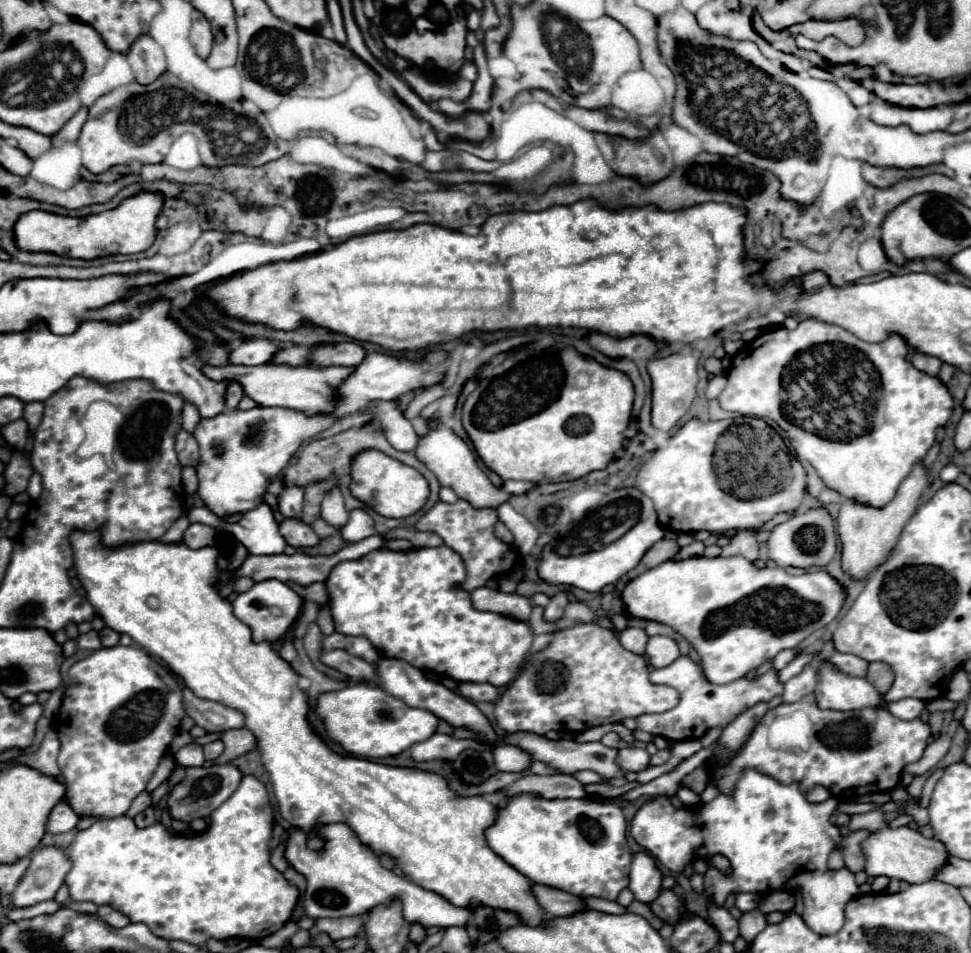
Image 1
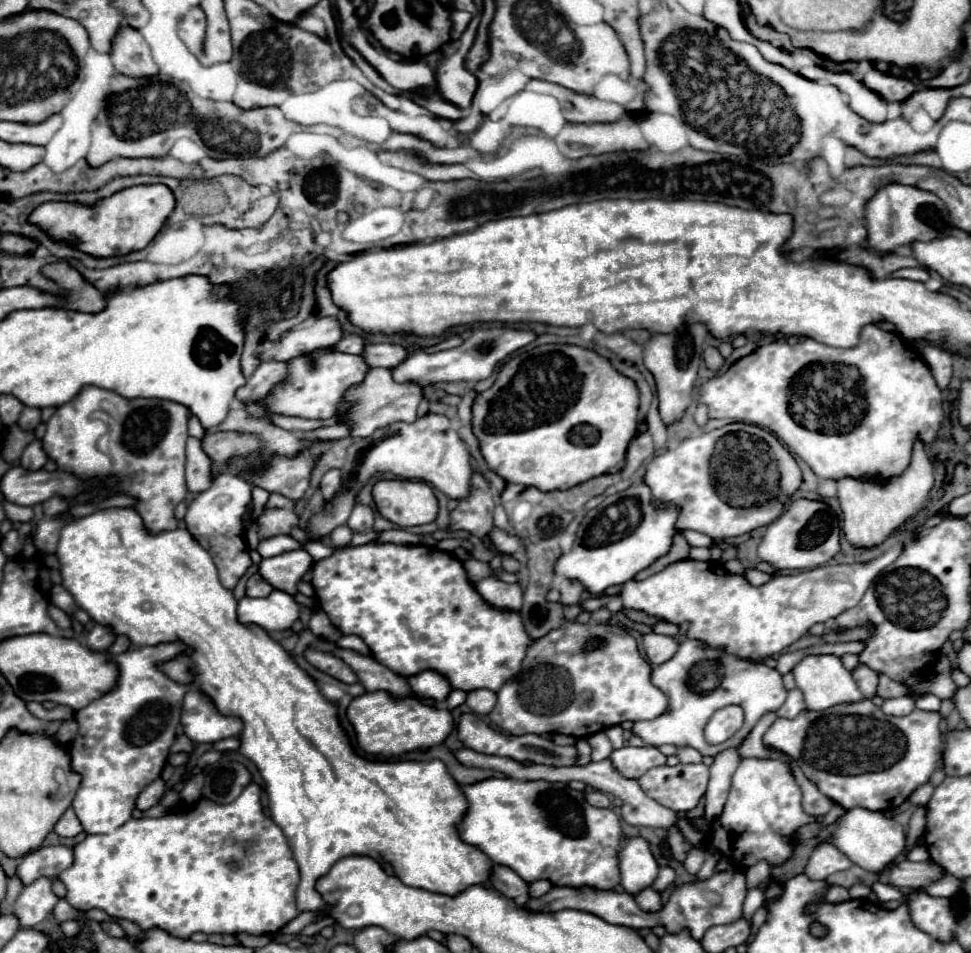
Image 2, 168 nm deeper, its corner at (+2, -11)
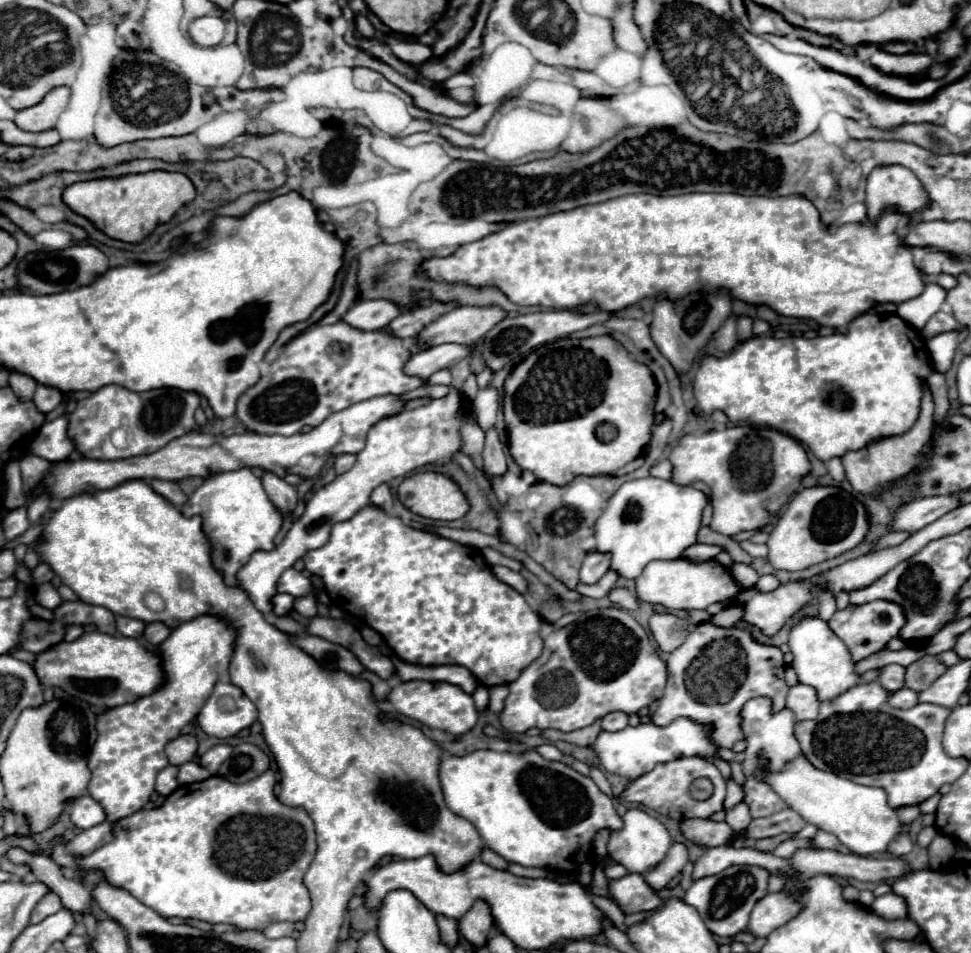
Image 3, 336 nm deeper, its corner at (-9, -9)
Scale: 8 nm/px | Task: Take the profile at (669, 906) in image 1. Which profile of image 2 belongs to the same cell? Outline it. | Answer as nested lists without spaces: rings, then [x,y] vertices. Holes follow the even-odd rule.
[[[645,888],[637,898],[635,902],[641,906],[641,910],[645,912],[659,912],[663,908],[663,902],[661,902],[661,894],[655,892],[653,888]]]

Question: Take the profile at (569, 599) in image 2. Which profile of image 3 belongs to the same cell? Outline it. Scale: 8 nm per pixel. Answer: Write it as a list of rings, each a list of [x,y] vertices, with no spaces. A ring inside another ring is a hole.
[[[590,552],[582,564],[580,570],[580,582],[584,584],[594,584],[598,582],[610,568],[610,554],[608,552]]]

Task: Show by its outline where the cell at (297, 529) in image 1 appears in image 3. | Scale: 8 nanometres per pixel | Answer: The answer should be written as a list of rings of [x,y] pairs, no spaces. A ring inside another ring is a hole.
[[[264,472],[262,474],[262,486],[264,486],[268,498],[280,510],[286,510],[286,512],[294,510],[294,504],[298,502],[298,496],[296,496],[294,486],[290,486],[288,482],[284,482],[284,478],[276,476],[274,472]]]

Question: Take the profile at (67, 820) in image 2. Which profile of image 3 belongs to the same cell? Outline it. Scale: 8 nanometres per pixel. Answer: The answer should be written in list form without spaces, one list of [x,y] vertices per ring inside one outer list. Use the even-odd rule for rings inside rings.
[[[90,794],[76,798],[68,806],[68,814],[70,814],[70,820],[74,822],[74,826],[78,826],[80,830],[92,828],[106,820],[106,812],[104,812],[102,804],[98,804]]]

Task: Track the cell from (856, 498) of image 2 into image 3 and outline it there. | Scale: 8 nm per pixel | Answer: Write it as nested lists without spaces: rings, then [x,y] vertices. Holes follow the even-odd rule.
[[[922,382],[922,400],[920,400],[920,416],[914,422],[914,426],[900,434],[900,436],[888,436],[888,438],[878,438],[872,440],[868,446],[856,450],[856,452],[846,452],[842,456],[842,464],[846,470],[846,478],[852,484],[852,488],[860,494],[872,494],[878,488],[890,484],[896,478],[902,478],[904,474],[912,472],[912,468],[916,466],[916,456],[920,456],[920,452],[924,450],[924,444],[930,440],[932,436],[932,426],[934,426],[934,402],[932,402],[932,394],[928,388],[928,382]]]

